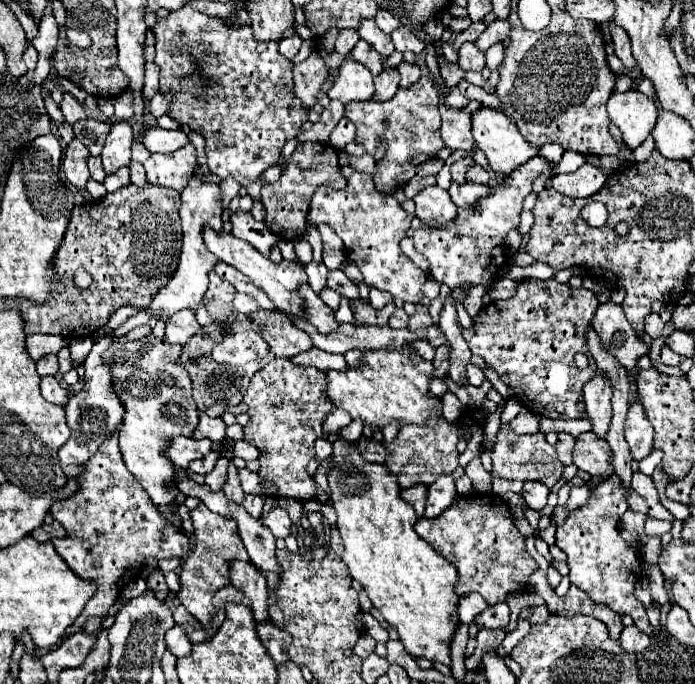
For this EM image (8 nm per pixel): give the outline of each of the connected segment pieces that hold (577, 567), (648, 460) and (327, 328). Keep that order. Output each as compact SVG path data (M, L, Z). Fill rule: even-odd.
M611 474L605 480L601 480L583 504L583 508L577 508L567 516L567 520L557 528L557 540L555 544L567 554L567 564L571 568L569 578L571 584L575 584L579 590L587 592L593 602L609 606L613 612L621 616L631 616L633 622L653 636L651 626L647 622L645 606L633 596L635 582L641 576L641 556L633 548L627 546L627 542L619 534L619 518L627 510L627 490L621 484L621 480Z
M654 449L649 456L639 462L643 463L640 468L644 468L644 474L652 476L655 468L661 463L662 457L663 452L659 449Z
M309 284L299 286L299 296L303 296L303 308L307 308L307 320L321 334L329 334L339 326L337 320L335 320L333 310L321 302L321 298L311 290Z

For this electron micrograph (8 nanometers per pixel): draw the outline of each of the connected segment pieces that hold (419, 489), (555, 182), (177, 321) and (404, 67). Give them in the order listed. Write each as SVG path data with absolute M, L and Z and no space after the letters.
M415 484L407 490L401 490L401 498L405 502L409 502L413 508L415 508L415 514L417 518L423 516L425 512L425 500L427 500L427 486L425 484Z
M583 164L577 172L555 174L551 178L551 186L569 198L589 198L595 192L599 192L603 184L605 174L591 164Z
M177 312L175 316L171 316L171 320L167 320L165 338L171 344L181 344L183 346L199 330L201 330L201 326L195 320L193 312Z
M401 62L397 66L399 74L401 74L401 88L411 88L419 78L421 78L421 72L419 72L419 66L415 64L407 64L407 62Z

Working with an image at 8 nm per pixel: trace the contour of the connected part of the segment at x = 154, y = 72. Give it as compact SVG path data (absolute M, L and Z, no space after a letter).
M155 62L145 64L145 82L143 82L143 96L151 100L159 92L159 66Z

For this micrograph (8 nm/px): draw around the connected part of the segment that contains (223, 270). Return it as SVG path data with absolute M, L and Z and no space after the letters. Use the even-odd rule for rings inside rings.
M219 262L219 264L215 266L215 272L217 272L223 280L231 282L231 284L235 286L235 290L237 290L237 292L245 292L245 294L249 294L251 298L255 298L255 300L257 300L257 304L259 304L261 308L265 308L265 310L275 310L275 312L281 312L281 314L287 314L287 312L283 312L283 310L275 308L275 304L271 304L269 296L267 296L261 288L257 288L257 286L255 286L247 276L243 276L239 270L231 268L229 264Z

